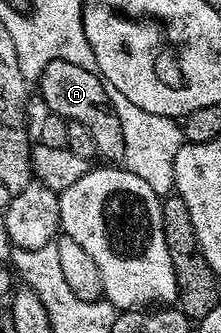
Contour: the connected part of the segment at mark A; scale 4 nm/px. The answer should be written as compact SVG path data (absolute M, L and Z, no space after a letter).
M55 60L50 62L50 66L46 66L46 70L42 70L40 79L38 81L38 87L40 87L40 96L44 99L44 104L49 113L53 116L60 116L63 120L73 120L79 122L80 125L86 126L86 130L90 130L90 138L94 138L94 146L96 147L96 156L102 158L105 156L105 161L108 162L120 162L124 158L124 139L122 138L122 122L118 122L118 114L114 114L114 106L110 106L110 98L106 98L106 90L104 89L105 83L103 79L97 73L91 72L90 70L82 70L82 66L74 66L74 62L62 62L61 60Z

